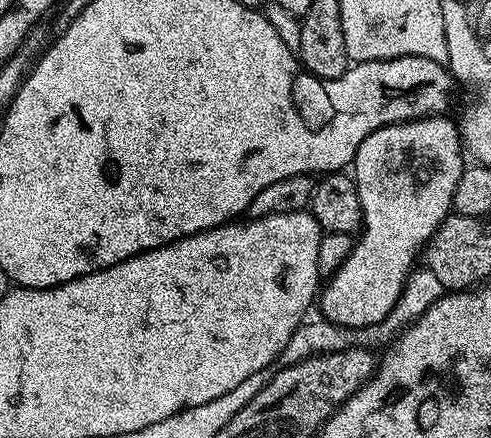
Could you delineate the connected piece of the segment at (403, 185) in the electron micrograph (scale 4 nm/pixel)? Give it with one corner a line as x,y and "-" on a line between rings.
445,115
392,123
383,129
375,129
375,133
371,133
363,145
359,145
351,164
351,174
359,189
363,226
356,236
353,252
343,261
343,265
339,265
328,276
326,283
329,284
320,288
320,314
325,320
340,327
370,327
383,322
393,312
409,273
418,262
419,252
453,211
455,185
459,185
461,172
467,166
466,160
461,160
461,155
463,144
458,124
454,120
452,123

